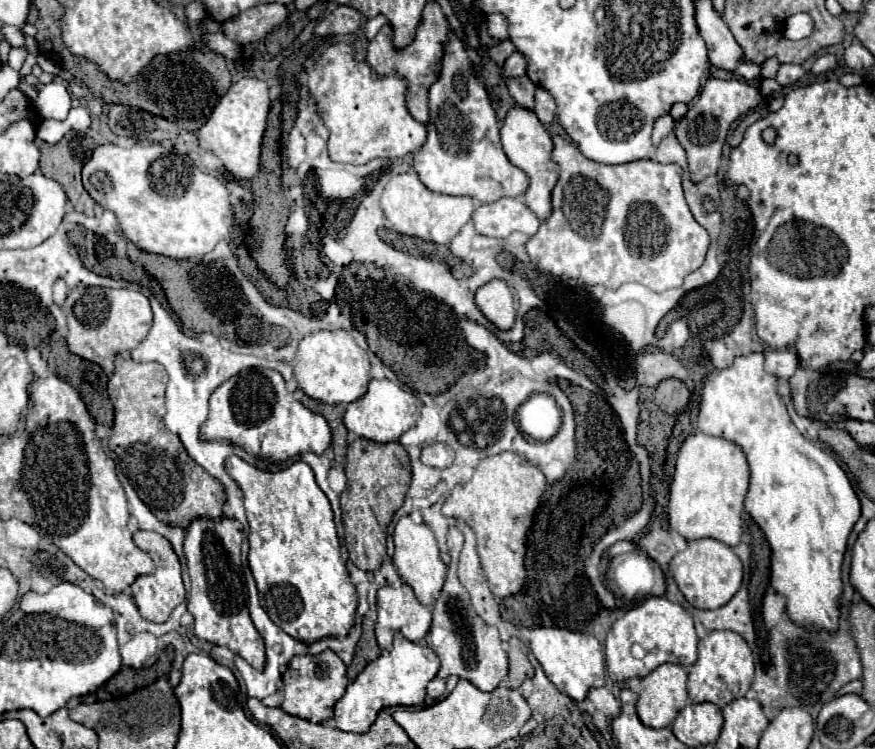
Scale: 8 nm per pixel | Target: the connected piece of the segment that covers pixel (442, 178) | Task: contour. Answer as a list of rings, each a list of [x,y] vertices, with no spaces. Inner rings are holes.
[[[450,32],[450,40],[444,46],[440,76],[428,90],[428,138],[414,154],[414,170],[432,192],[470,196],[482,204],[490,204],[506,196],[522,196],[530,180],[504,154],[498,119],[486,94],[482,68],[484,62],[478,50],[474,50],[468,40],[460,40],[456,32]],[[474,68],[478,68],[478,74]]]

